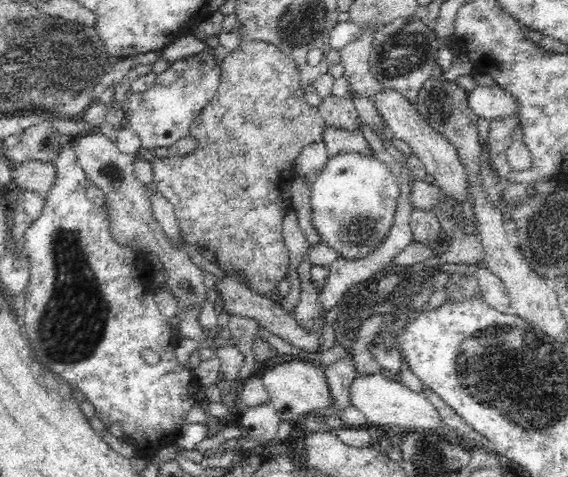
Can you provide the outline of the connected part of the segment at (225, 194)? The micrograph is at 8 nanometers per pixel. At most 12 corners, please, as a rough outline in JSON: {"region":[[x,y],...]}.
{"region":[[242,41],[149,161],[188,243],[267,297],[294,162],[327,122],[295,60]]}

